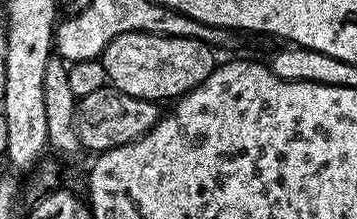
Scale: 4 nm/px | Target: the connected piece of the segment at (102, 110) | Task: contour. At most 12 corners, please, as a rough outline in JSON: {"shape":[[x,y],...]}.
{"shape":[[108,84],[78,100],[94,154],[138,141],[163,109]]}

